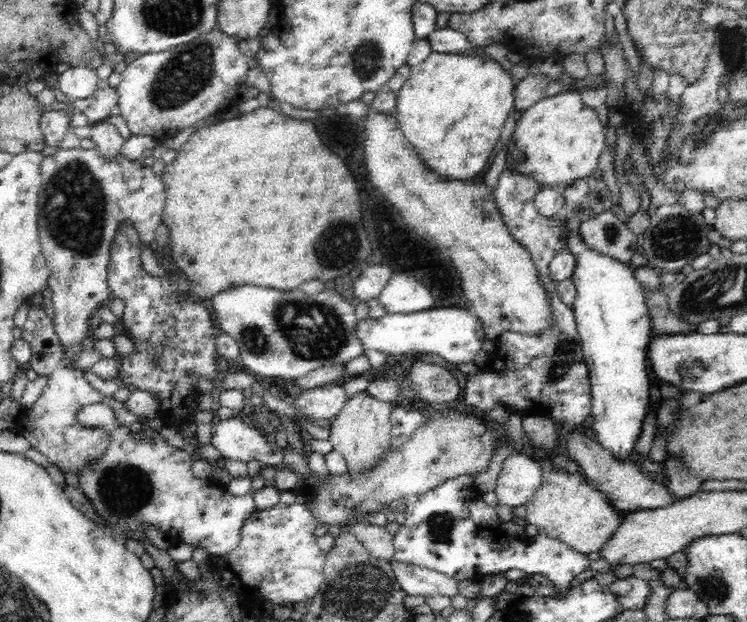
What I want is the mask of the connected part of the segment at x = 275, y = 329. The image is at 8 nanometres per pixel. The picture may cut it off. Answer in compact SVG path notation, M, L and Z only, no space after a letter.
M240 286L214 294L212 306L208 308L214 325L219 332L232 336L240 347L242 369L258 376L282 376L288 382L306 376L316 369L348 362L364 351L362 343L356 338L356 313L351 301L344 300L335 289L308 296L299 288L280 292L258 286Z

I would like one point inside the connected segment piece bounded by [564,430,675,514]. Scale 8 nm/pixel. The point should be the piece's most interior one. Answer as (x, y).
(628, 489)

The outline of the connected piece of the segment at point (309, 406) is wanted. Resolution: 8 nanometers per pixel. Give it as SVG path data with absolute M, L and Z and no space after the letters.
M342 382L318 385L310 390L299 391L292 404L296 410L312 420L333 420L342 410L347 399Z

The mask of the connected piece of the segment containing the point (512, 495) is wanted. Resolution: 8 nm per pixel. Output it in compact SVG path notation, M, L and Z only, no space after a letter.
M512 452L502 464L494 490L498 503L511 509L526 505L533 492L541 488L542 478L540 463L521 452Z

